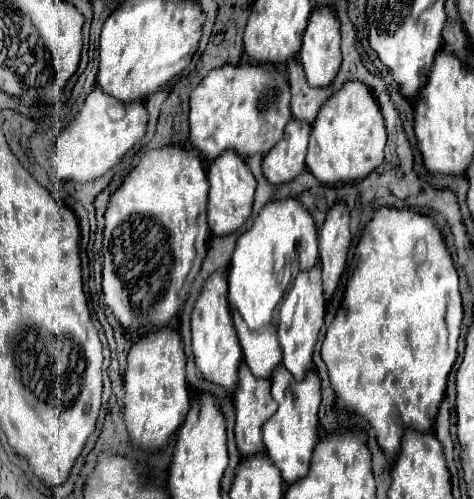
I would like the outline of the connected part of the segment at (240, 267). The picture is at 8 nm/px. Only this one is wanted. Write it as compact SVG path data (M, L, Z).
M292 197L282 201L272 201L260 211L254 225L242 233L236 241L236 251L228 267L228 301L250 325L250 329L260 329L272 321L272 313L280 303L288 283L290 269L296 259L296 247L304 231L312 231L314 221L310 213Z

